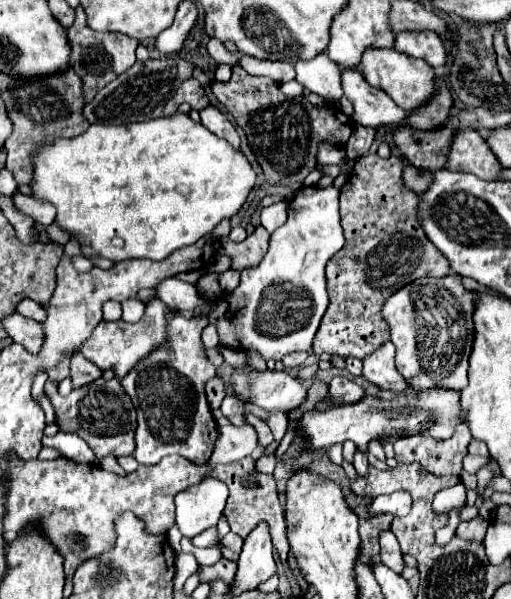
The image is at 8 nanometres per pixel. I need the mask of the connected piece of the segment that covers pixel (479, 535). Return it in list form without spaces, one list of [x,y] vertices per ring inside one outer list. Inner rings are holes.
[[[477,515],[477,517],[471,519],[471,521],[461,521],[459,527],[457,527],[457,533],[455,533],[455,535],[461,537],[461,539],[469,539],[469,541],[477,541],[477,543],[481,543],[483,537],[485,537],[487,527],[489,527],[489,521],[483,519],[481,515]]]

